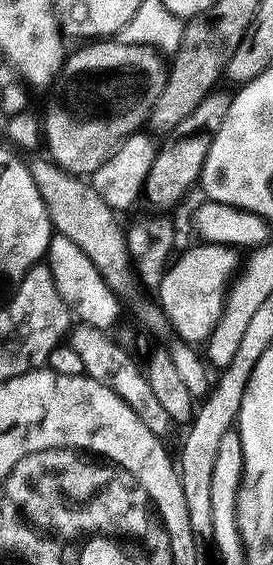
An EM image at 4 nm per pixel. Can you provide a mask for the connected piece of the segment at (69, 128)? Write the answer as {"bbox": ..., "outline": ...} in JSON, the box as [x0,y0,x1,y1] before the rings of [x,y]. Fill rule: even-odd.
{"bbox":[41,38,168,178],"outline":[[[103,38],[98,42],[87,42],[84,48],[79,48],[75,53],[68,55],[64,59],[62,68],[59,69],[59,75],[51,81],[47,96],[47,105],[41,111],[42,139],[47,144],[46,155],[50,157],[57,167],[71,173],[72,176],[87,178],[92,172],[97,171],[101,166],[101,162],[105,162],[109,158],[109,154],[113,154],[115,147],[125,138],[129,138],[134,132],[140,131],[148,123],[153,106],[157,102],[157,98],[162,94],[167,86],[168,69],[162,64],[160,53],[147,47],[146,44],[125,44],[119,38]]]}

